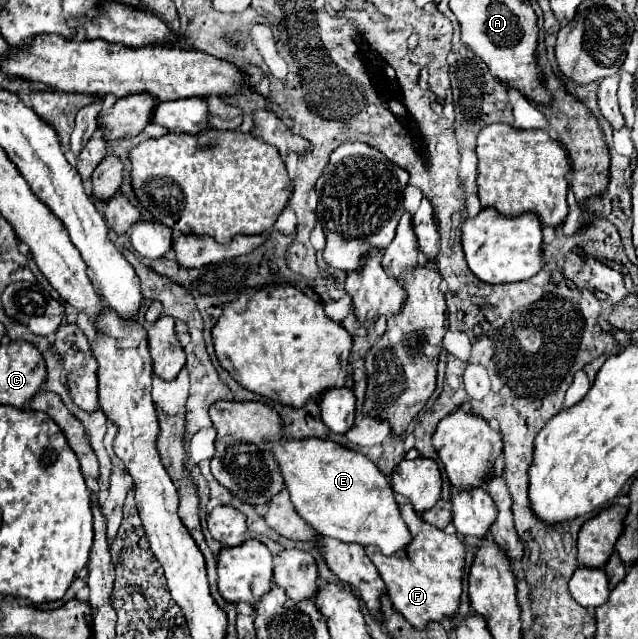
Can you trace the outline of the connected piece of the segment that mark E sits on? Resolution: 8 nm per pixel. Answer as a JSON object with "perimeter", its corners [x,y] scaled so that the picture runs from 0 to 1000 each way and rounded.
{"perimeter":[[[505,685],[439,689],[420,701],[455,770],[455,786],[498,836],[567,854],[583,851],[605,870],[643,848],[608,748],[571,710]]]}

